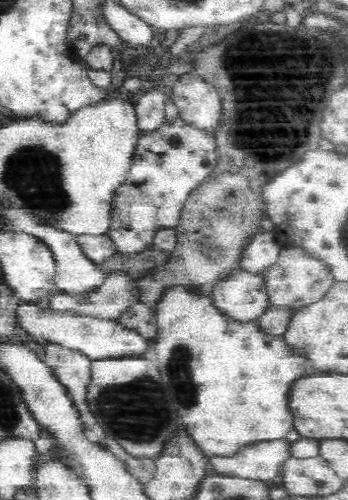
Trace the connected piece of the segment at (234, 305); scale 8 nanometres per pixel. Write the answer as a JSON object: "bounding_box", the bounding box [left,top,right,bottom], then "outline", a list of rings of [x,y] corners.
{"bounding_box":[211,268,271,321],"outline":[[[234,268],[211,292],[215,308],[230,318],[249,321],[260,318],[271,306],[264,273]]]}

